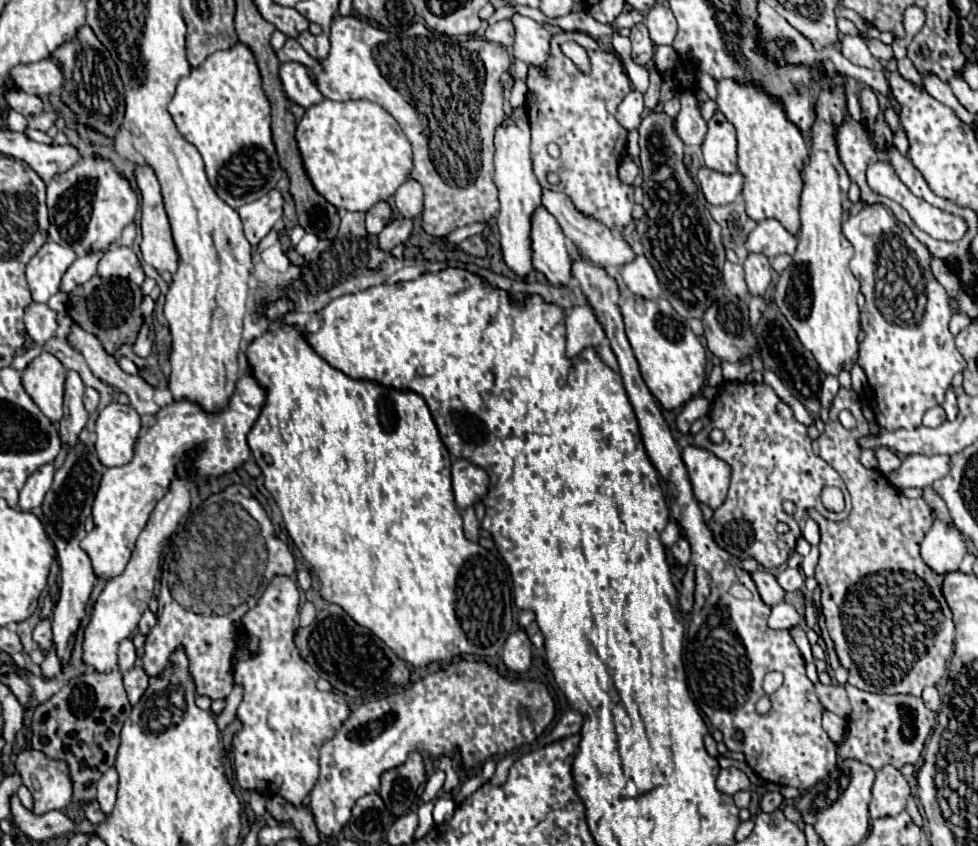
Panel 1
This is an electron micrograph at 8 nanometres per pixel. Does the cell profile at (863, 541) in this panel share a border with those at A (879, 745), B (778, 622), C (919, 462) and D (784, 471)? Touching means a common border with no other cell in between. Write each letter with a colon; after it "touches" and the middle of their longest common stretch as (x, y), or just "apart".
A: touches (882, 693)
B: apart
C: touches (892, 484)
D: touches (842, 481)

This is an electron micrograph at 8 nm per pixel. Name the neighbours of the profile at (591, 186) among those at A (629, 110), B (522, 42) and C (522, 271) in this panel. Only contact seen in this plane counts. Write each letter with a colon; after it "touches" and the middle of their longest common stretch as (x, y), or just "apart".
A: touches (616, 110)
B: touches (546, 60)
C: touches (531, 157)

